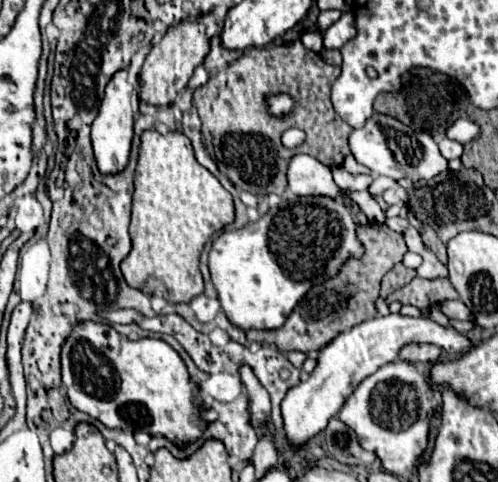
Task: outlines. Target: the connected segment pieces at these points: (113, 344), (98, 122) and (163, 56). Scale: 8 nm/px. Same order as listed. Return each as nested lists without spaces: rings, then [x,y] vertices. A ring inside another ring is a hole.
[[[82,321],[62,345],[62,381],[70,403],[106,427],[146,431],[182,443],[202,433],[200,411],[194,409],[194,385],[180,355],[162,339],[122,341],[112,325]]]
[[[120,69],[112,75],[110,83],[106,85],[106,95],[100,105],[100,113],[92,123],[92,145],[94,145],[94,155],[98,161],[100,171],[104,173],[118,173],[124,169],[128,163],[130,155],[130,143],[132,143],[132,125],[134,125],[134,113],[136,113],[136,99],[138,99],[138,89],[128,81],[128,71]]]
[[[200,19],[194,21],[182,21],[172,31],[168,31],[160,43],[156,43],[142,69],[140,69],[140,101],[146,101],[148,105],[170,105],[178,93],[182,93],[188,87],[188,81],[194,73],[194,69],[206,59],[210,53],[210,37],[206,33],[206,25]]]

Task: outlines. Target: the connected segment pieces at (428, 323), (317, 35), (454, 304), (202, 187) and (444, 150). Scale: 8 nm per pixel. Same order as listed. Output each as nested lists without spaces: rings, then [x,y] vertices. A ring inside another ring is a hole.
[[[386,315],[368,319],[344,333],[340,333],[334,341],[330,341],[318,353],[318,365],[310,373],[308,381],[300,381],[294,385],[284,401],[282,401],[282,419],[284,419],[284,437],[292,451],[304,449],[306,443],[322,433],[328,421],[340,413],[348,397],[368,375],[378,371],[382,365],[394,361],[404,345],[410,343],[434,343],[448,353],[460,353],[472,343],[460,335],[456,329],[446,329],[432,319],[424,317],[402,317],[402,315]]]
[[[319,31],[308,32],[301,37],[301,41],[305,48],[314,51],[316,53],[320,52],[323,47],[323,34]]]
[[[444,301],[438,305],[440,311],[448,317],[448,319],[458,319],[458,321],[464,321],[464,319],[470,319],[470,311],[468,307],[462,303],[462,301]]]
[[[148,129],[140,137],[140,155],[134,173],[134,195],[132,195],[132,251],[122,261],[122,273],[130,287],[136,287],[148,295],[162,295],[170,303],[188,303],[196,295],[204,293],[202,275],[198,269],[200,253],[206,241],[220,231],[224,225],[234,219],[234,203],[232,195],[220,185],[220,181],[198,161],[194,159],[194,151],[190,139],[180,131],[158,133],[156,129]]]
[[[444,137],[438,145],[440,145],[440,153],[442,153],[448,161],[462,157],[462,149],[464,149],[464,147],[462,147],[458,141],[452,141],[452,139]]]

